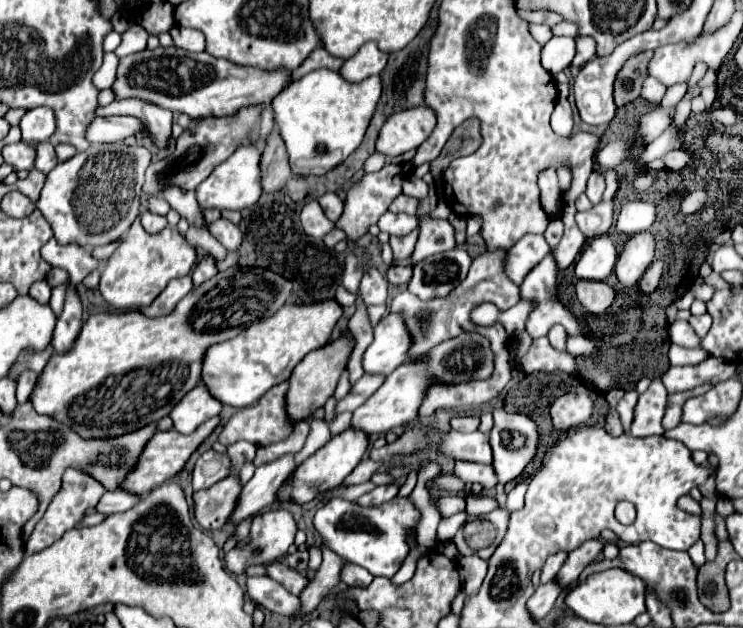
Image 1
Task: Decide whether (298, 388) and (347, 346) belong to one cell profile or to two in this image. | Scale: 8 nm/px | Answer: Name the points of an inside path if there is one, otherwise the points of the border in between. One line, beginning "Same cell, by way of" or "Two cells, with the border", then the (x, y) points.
Same cell, by way of (325, 374)

